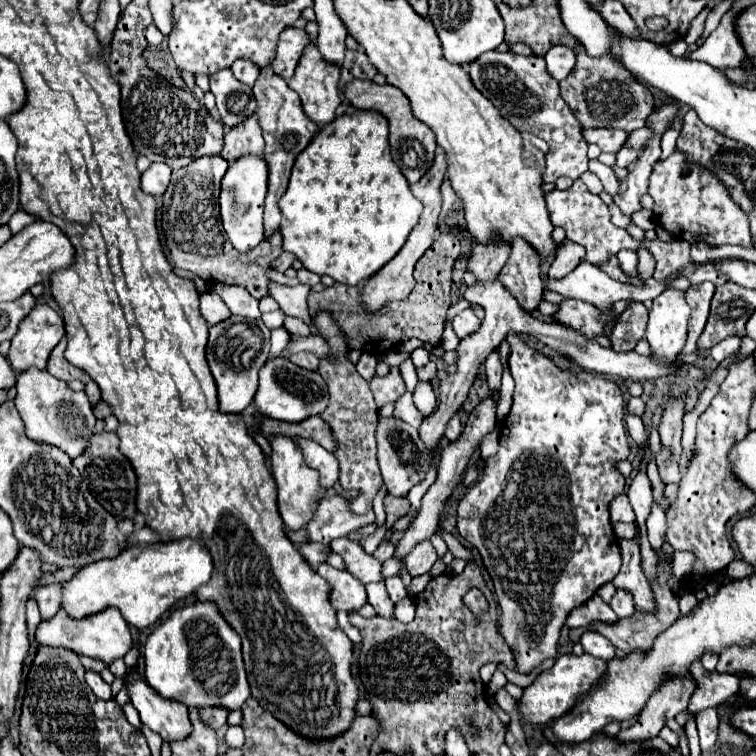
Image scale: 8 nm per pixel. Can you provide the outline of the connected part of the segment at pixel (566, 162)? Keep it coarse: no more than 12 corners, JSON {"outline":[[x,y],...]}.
{"outline":[[485,52],[475,88],[549,144],[545,182],[587,170],[581,124],[543,56]]}

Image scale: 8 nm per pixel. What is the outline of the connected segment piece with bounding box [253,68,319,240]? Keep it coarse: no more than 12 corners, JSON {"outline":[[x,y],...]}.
{"outline":[[281,76],[253,86],[269,168],[265,240],[279,230],[277,202],[293,162],[319,128]]}

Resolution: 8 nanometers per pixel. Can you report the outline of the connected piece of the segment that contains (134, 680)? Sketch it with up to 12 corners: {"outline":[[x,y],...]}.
{"outline":[[125,672],[123,682],[141,722],[163,740],[191,732],[187,708],[163,700],[141,676]]}

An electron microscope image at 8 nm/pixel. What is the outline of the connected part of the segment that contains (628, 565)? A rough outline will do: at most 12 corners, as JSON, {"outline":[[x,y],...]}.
{"outline":[[619,540],[623,566],[613,578],[617,588],[635,596],[635,608],[655,608],[643,574],[639,540]]}

